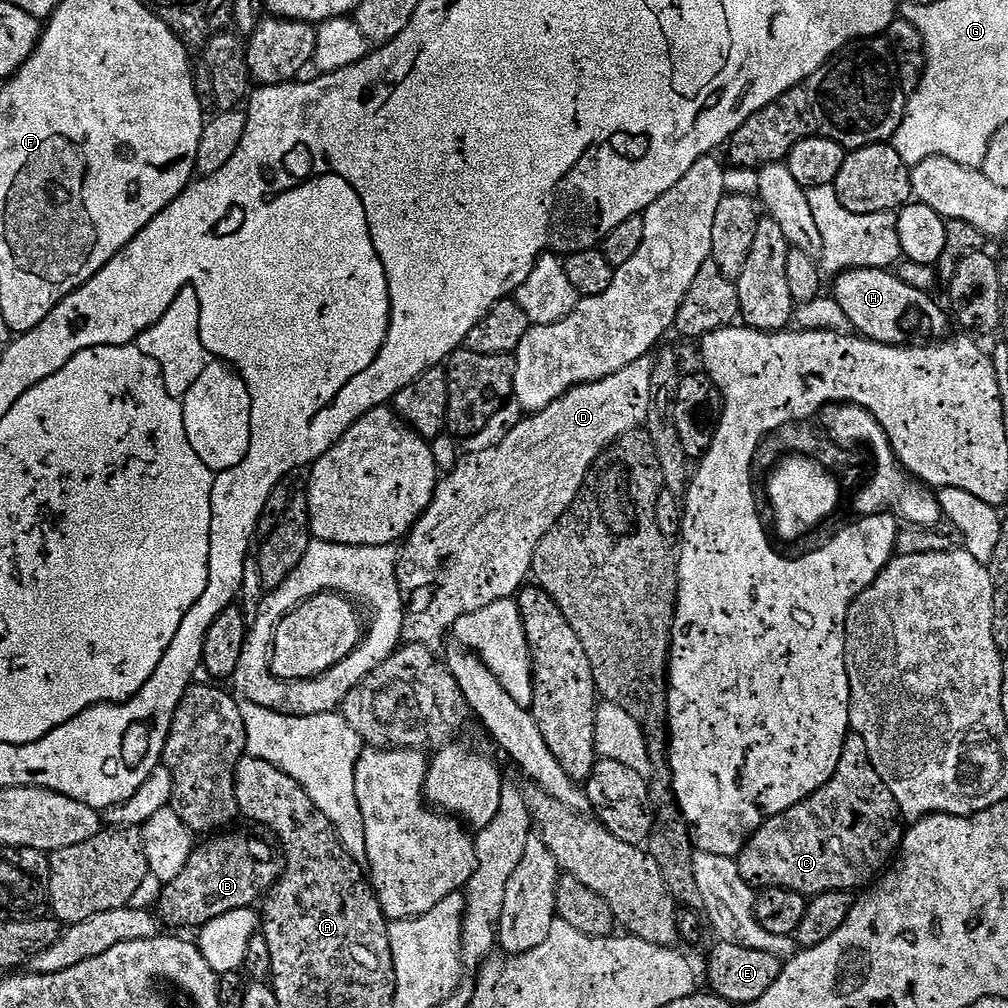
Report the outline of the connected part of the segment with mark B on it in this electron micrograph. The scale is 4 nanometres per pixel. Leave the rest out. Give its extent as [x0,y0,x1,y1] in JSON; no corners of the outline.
[158,830,284,930]

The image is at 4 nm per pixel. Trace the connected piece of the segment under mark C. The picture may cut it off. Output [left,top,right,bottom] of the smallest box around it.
[735,731,905,898]

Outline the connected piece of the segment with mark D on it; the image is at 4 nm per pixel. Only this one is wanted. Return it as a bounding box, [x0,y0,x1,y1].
[398,358,653,646]

